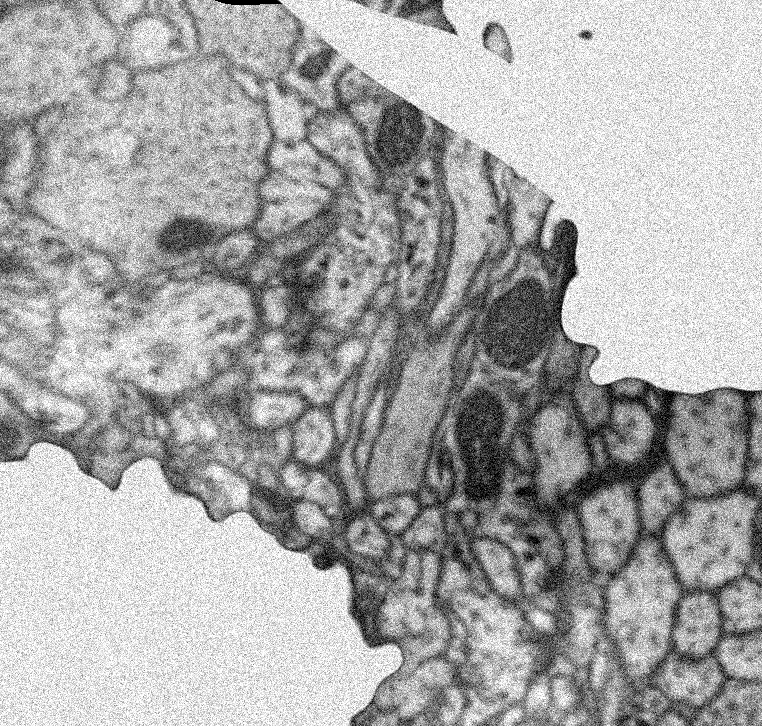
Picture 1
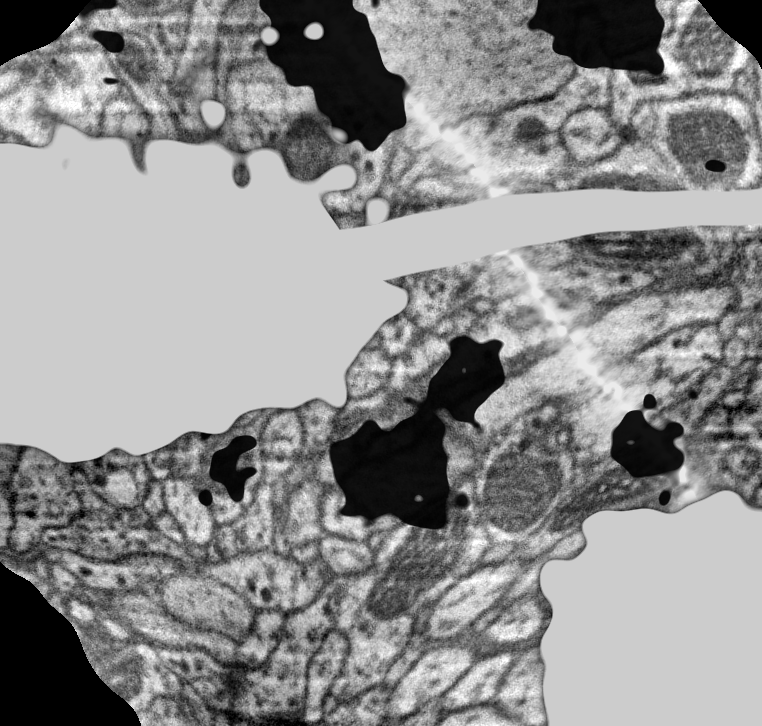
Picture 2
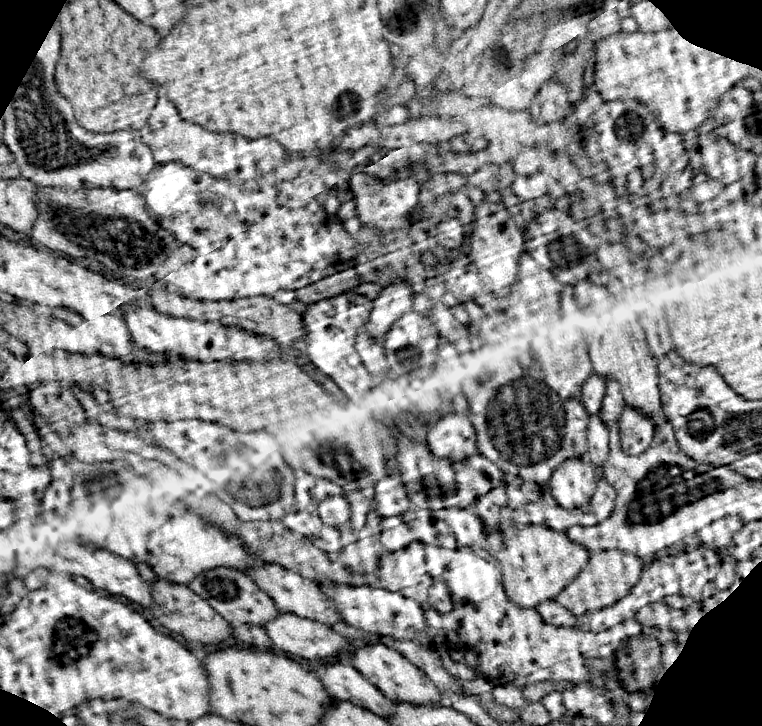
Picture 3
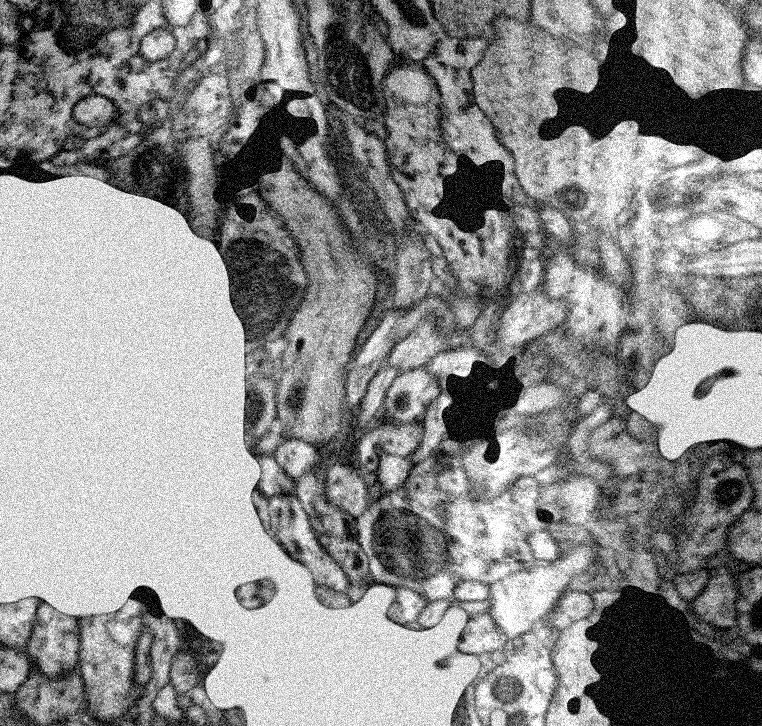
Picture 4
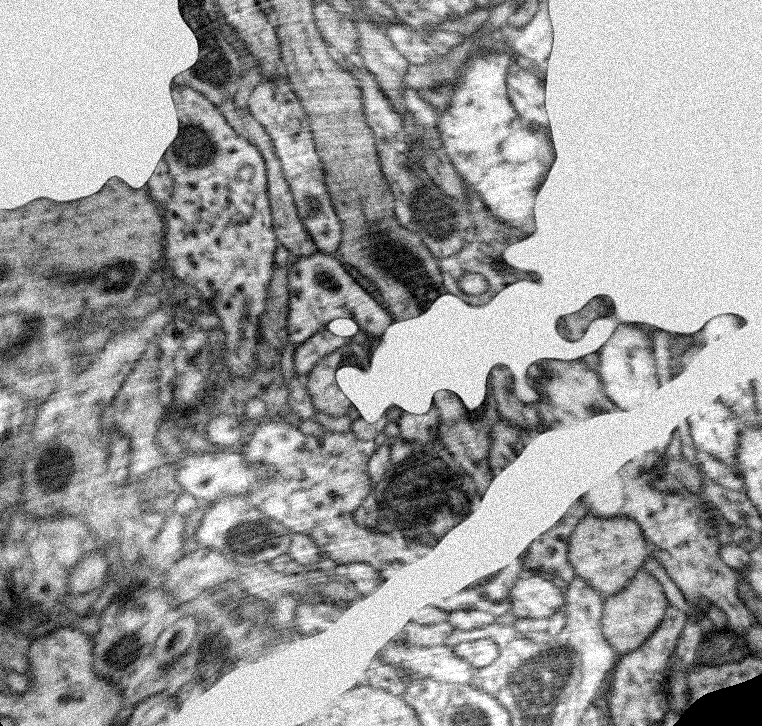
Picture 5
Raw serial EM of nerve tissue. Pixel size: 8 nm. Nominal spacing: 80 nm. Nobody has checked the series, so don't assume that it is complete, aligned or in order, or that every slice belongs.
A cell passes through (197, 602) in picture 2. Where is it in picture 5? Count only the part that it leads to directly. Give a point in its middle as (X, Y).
(605, 552)

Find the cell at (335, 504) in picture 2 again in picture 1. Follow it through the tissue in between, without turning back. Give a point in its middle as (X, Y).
(395, 514)

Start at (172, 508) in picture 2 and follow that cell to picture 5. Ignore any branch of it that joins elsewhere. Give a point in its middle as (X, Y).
(539, 598)

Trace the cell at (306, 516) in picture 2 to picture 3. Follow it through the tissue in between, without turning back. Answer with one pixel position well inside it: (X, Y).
(451, 439)

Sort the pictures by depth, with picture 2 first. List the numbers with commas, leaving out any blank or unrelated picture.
2, 1, 4, 3, 5

